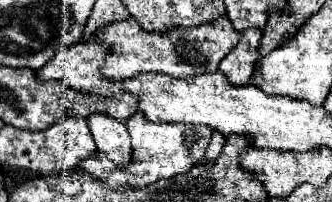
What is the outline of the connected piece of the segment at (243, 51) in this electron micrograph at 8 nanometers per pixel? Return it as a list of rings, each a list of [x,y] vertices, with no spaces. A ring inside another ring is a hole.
[[[250,27],[242,31],[242,37],[238,45],[222,59],[220,69],[226,73],[230,83],[234,85],[246,85],[252,79],[254,63],[258,61],[258,45],[260,45],[262,31],[258,27]]]

